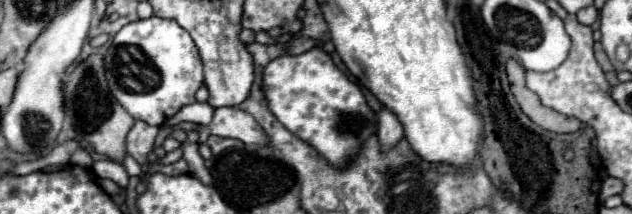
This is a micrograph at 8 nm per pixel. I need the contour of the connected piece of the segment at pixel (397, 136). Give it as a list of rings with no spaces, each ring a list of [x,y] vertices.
[[[382,109],[380,119],[378,119],[378,141],[380,141],[380,149],[382,151],[390,151],[392,147],[398,145],[398,141],[404,137],[402,125],[396,119],[394,113],[390,113],[388,109]]]

